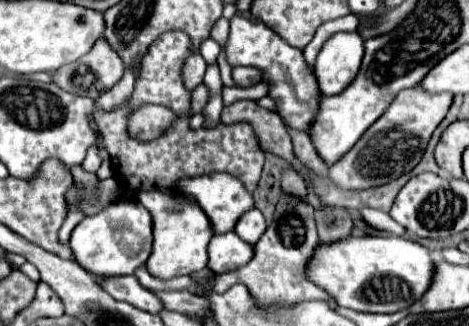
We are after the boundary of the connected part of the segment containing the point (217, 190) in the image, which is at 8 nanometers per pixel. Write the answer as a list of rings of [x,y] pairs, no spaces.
[[[208,173],[208,175],[200,175],[200,177],[192,177],[190,181],[182,181],[182,189],[186,189],[186,193],[192,193],[200,205],[200,209],[206,213],[214,235],[220,233],[228,233],[234,229],[236,221],[242,217],[242,213],[246,213],[248,209],[254,207],[252,195],[244,189],[244,185],[234,177],[234,175],[226,175],[226,173]]]

